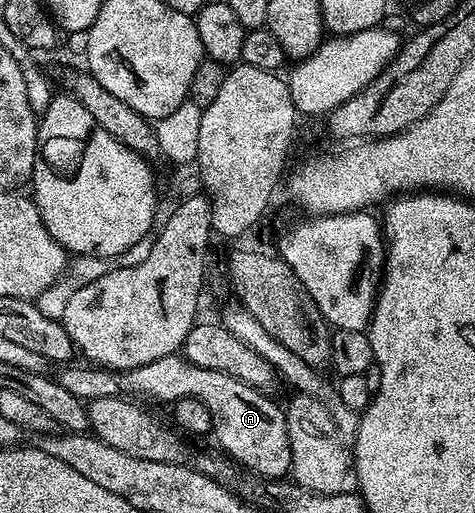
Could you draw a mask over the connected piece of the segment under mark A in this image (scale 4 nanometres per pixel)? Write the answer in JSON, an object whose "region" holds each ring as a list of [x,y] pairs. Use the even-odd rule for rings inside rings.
{"region":[[[171,355],[121,371],[91,367],[86,363],[74,364],[59,368],[62,370],[56,373],[56,380],[60,387],[72,391],[72,395],[82,398],[83,402],[119,395],[151,397],[154,401],[167,403],[195,397],[200,399],[200,403],[204,403],[204,407],[208,407],[212,415],[212,437],[218,440],[217,448],[222,453],[237,462],[242,469],[259,477],[282,479],[289,474],[292,447],[288,443],[286,414],[283,406],[277,405],[263,390],[248,387],[248,383],[240,383],[240,379],[232,379],[232,375],[196,367],[181,355]]]}

